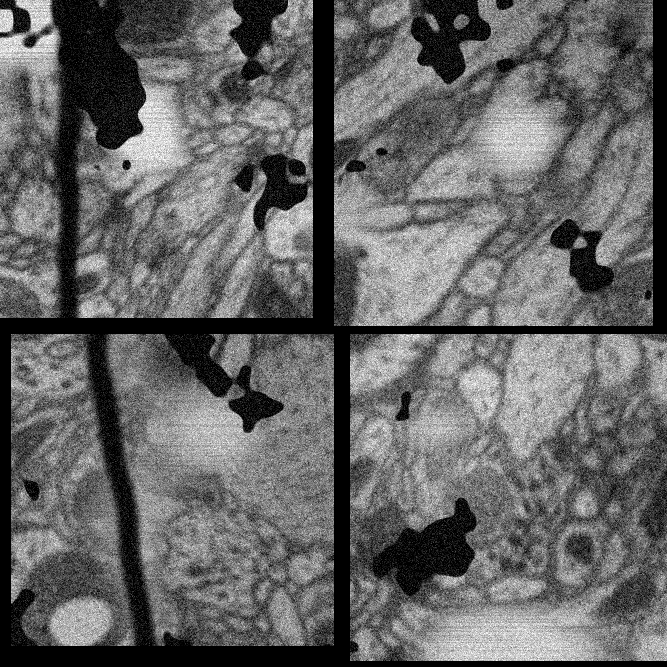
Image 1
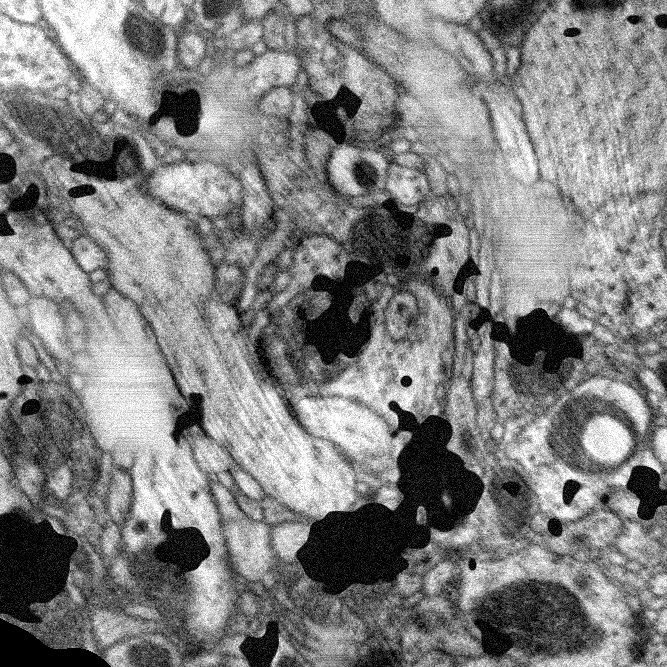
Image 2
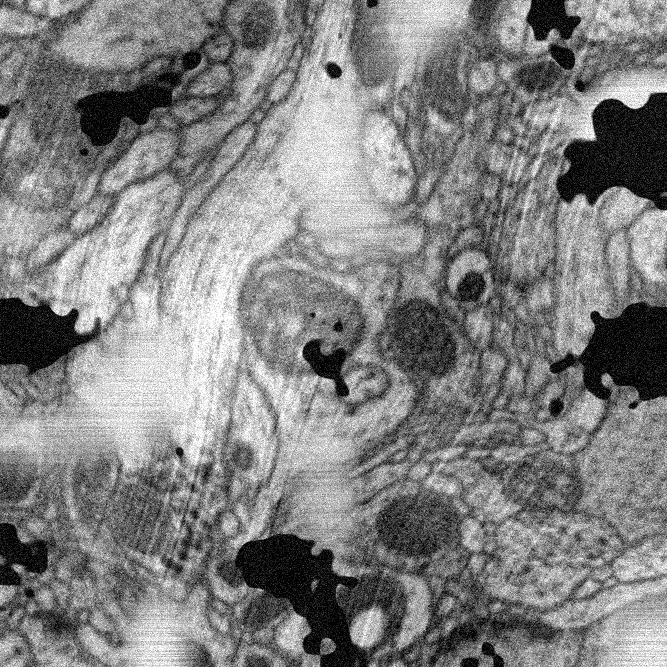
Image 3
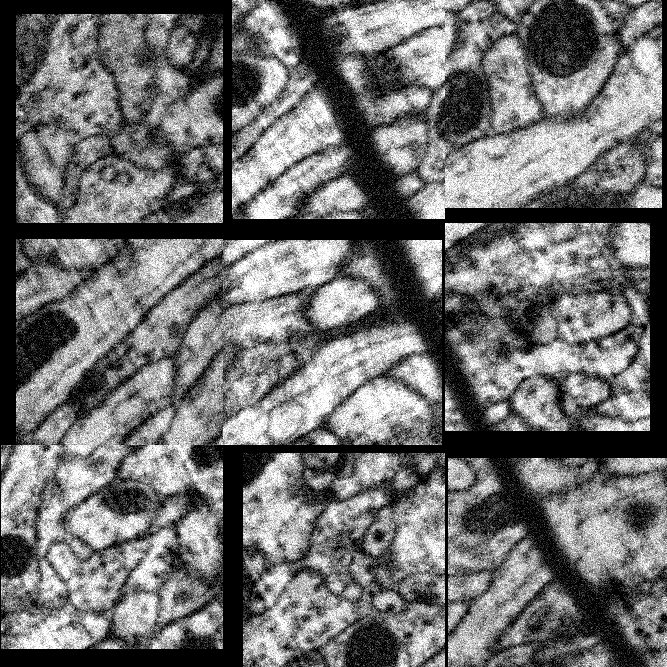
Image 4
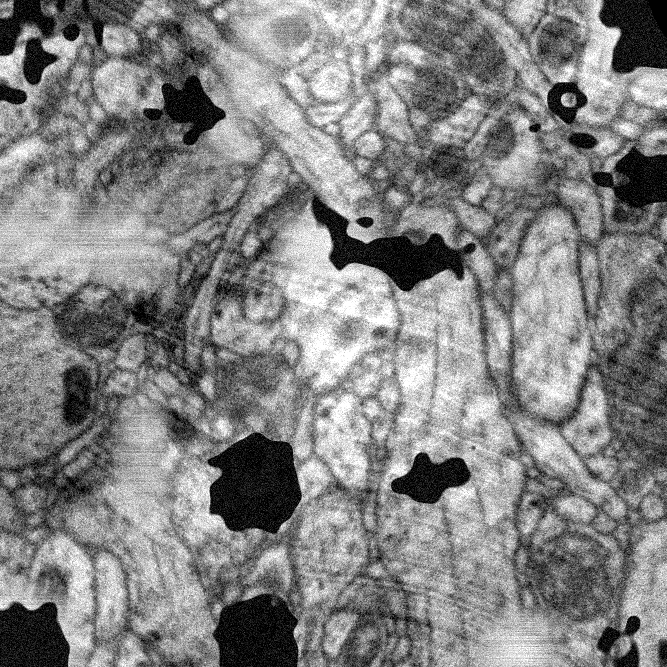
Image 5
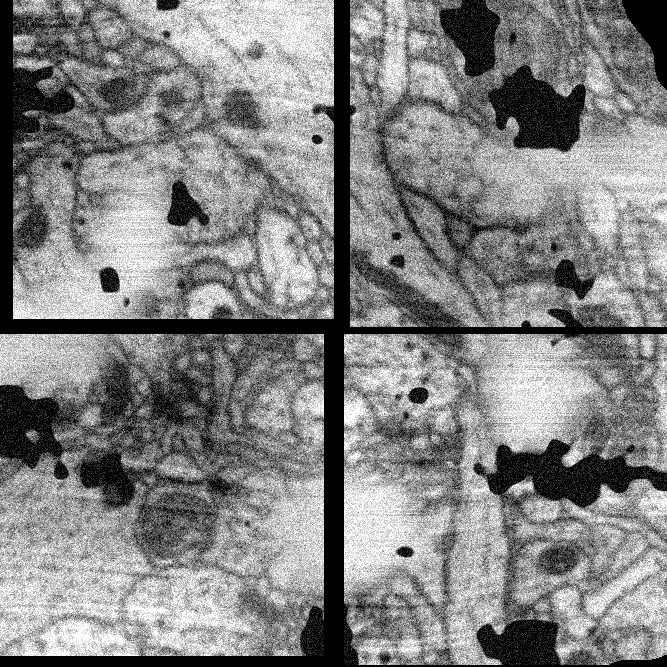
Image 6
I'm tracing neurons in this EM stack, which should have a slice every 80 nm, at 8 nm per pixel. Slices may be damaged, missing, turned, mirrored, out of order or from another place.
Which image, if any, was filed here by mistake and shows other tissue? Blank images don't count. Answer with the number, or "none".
4

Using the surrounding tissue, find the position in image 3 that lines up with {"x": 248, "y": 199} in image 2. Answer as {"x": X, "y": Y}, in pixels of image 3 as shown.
{"x": 401, "y": 202}

